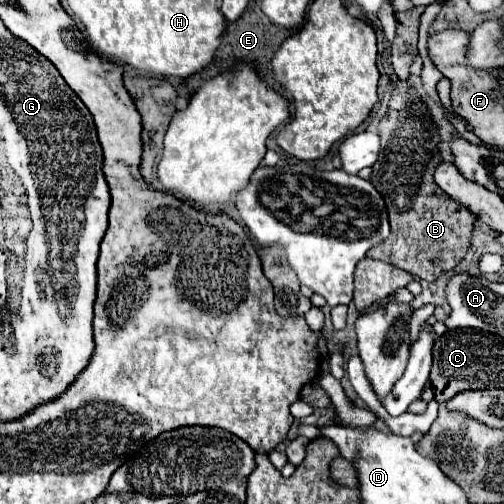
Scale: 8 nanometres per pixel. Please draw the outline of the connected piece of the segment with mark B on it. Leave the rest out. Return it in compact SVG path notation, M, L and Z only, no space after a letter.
M412 7L396 13L396 37L392 41L392 65L400 77L400 89L392 95L388 113L382 117L378 133L382 141L380 159L372 167L370 181L382 193L390 215L392 233L386 241L372 247L366 255L400 267L424 281L434 281L440 273L458 265L470 247L470 231L476 217L460 203L452 201L432 179L436 165L442 161L438 153L438 129L432 123L424 101L414 89L408 89L404 79L410 75L408 67L418 57L418 27L424 7Z

